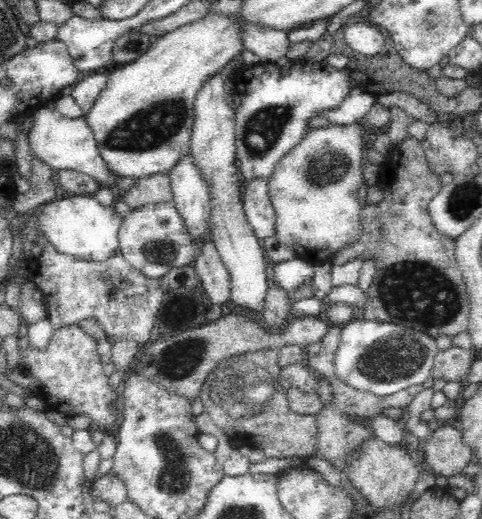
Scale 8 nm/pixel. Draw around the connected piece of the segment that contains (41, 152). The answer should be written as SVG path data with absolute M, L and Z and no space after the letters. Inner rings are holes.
M45 106L33 110L32 126L28 135L28 143L32 154L40 158L45 164L53 168L68 168L82 172L93 177L102 186L108 186L109 189L119 192L117 188L117 177L120 173L112 172L112 167L104 160L99 148L99 141L96 140L95 132L88 124L87 116L77 118L63 117L58 111Z

